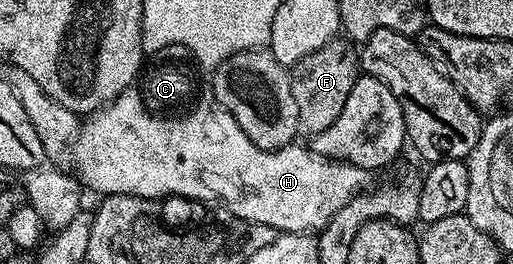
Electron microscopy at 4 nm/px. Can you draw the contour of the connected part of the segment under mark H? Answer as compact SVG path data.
M127 87L118 97L111 99L104 107L91 112L81 122L80 130L76 132L74 142L70 147L70 156L76 162L74 168L75 174L78 176L81 184L85 188L88 187L92 191L97 191L97 196L107 197L110 195L133 195L134 197L142 197L153 201L164 201L167 195L181 195L184 199L213 199L216 203L221 203L223 210L229 215L236 215L239 219L245 219L248 223L261 223L262 225L270 225L278 233L287 233L290 231L302 231L305 233L319 233L324 230L324 226L332 220L334 213L338 213L338 209L342 209L350 200L355 199L357 195L365 190L364 187L370 179L369 172L355 167L349 163L340 163L336 159L328 159L324 155L309 149L307 146L296 147L297 145L289 145L278 149L277 151L267 151L266 149L258 149L258 145L254 145L250 141L250 137L246 137L246 133L242 133L242 129L238 125L238 121L234 121L234 117L230 117L230 113L219 103L204 102L204 107L200 107L200 111L196 111L196 115L192 115L192 119L188 119L188 123L156 123L156 119L148 119L148 115L144 115L144 107L140 107L140 99L136 99L133 91Z

